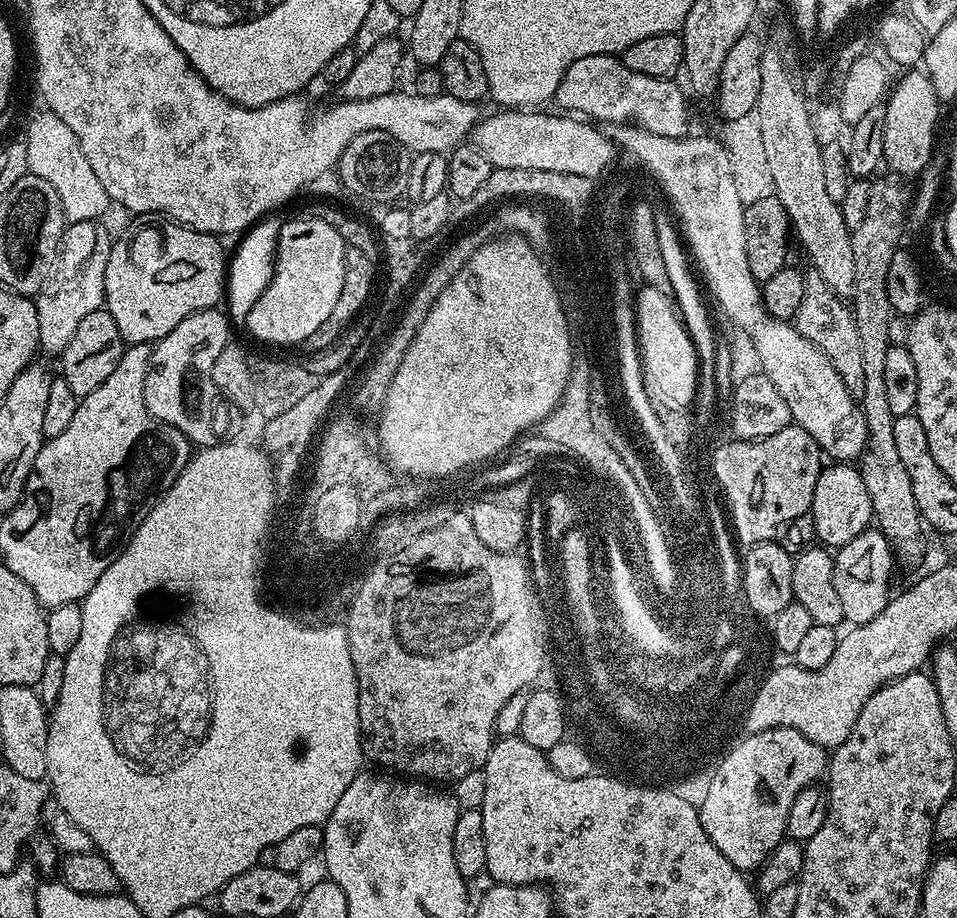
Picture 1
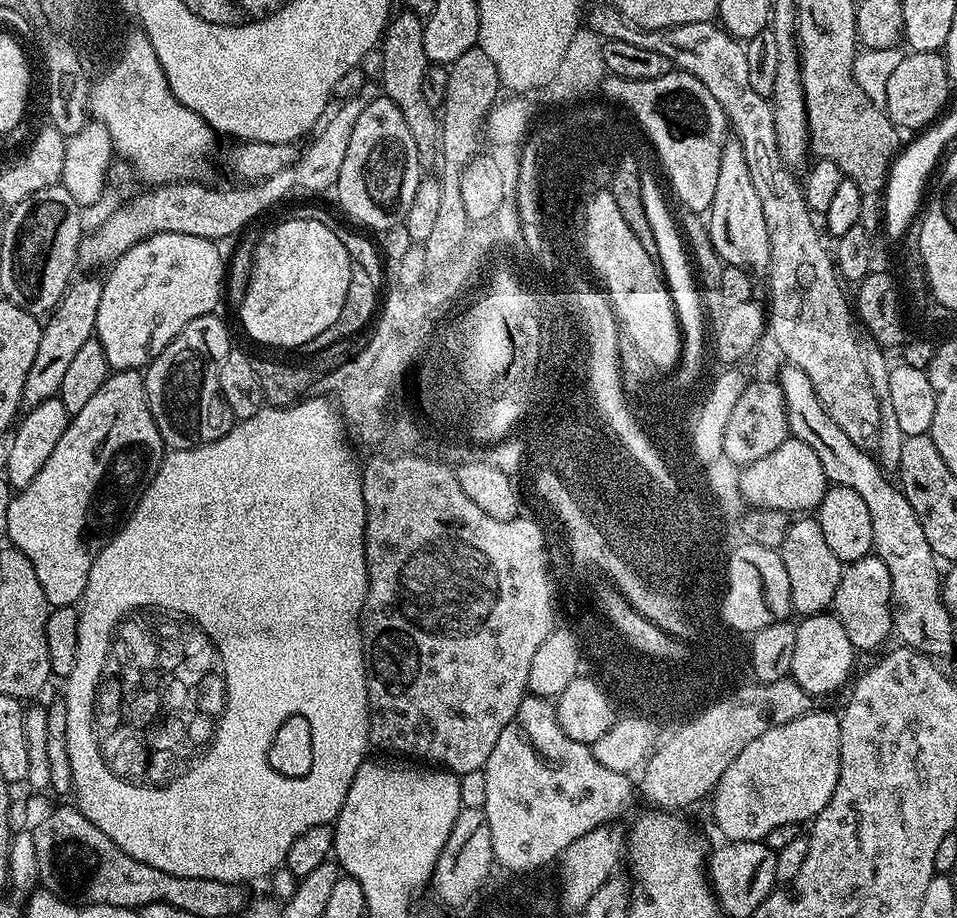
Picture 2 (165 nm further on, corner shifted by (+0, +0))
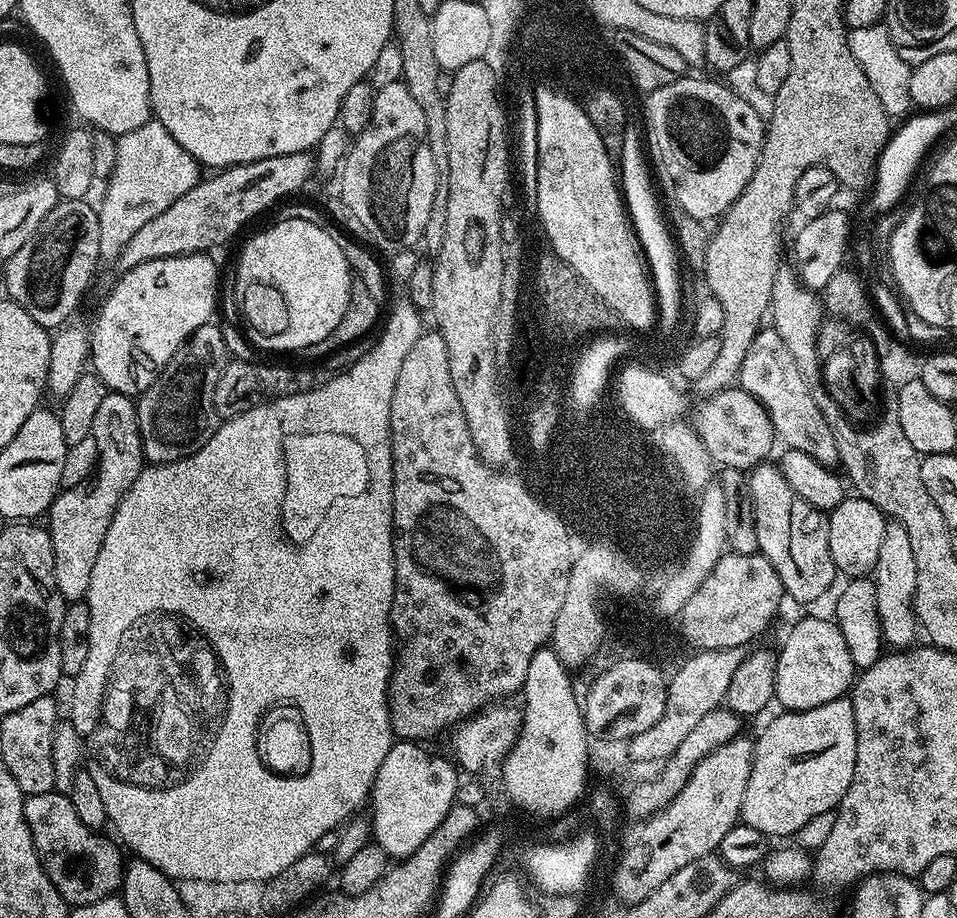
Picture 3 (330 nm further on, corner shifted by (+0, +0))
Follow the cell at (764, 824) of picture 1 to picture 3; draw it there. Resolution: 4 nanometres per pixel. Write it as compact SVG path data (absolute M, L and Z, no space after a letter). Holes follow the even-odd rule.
M841 698L834 702L826 702L826 706L814 706L814 710L802 710L801 712L789 712L787 710L779 713L781 716L776 716L764 729L760 732L760 737L755 737L752 746L752 769L750 770L750 782L746 782L746 794L742 797L742 810L740 811L740 820L745 824L754 826L754 830L762 830L764 835L769 838L775 838L775 836L788 836L788 838L795 837L798 830L802 830L802 826L806 826L806 822L810 822L810 818L816 817L817 814L826 814L827 812L835 810L840 805L840 799L842 794L846 794L846 790L850 787L850 778L854 778L854 762L856 761L856 723L854 722L854 706L851 699Z

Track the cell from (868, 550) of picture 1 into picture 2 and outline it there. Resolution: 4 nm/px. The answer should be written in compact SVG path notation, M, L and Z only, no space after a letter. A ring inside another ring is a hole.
M875 554L858 558L852 564L843 565L838 582L838 590L832 599L831 611L846 626L846 635L850 637L853 648L861 653L876 648L887 636L893 635L892 631L892 599L890 598L890 570L886 570L886 562Z

